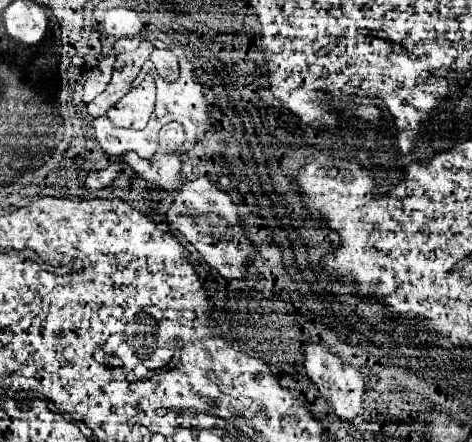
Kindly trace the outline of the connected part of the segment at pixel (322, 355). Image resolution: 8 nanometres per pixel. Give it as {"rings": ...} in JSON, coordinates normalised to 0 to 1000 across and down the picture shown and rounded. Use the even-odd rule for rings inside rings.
{"rings":[[[653,781],[648,790],[648,844],[653,853],[674,876],[678,894],[699,912],[710,937],[720,943],[720,948],[750,948],[767,921],[767,889],[771,889],[771,857],[767,848],[742,830],[742,826],[729,826],[708,799],[699,799],[691,785],[682,781]]]}

